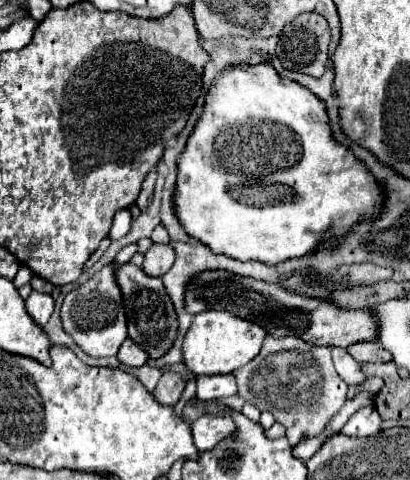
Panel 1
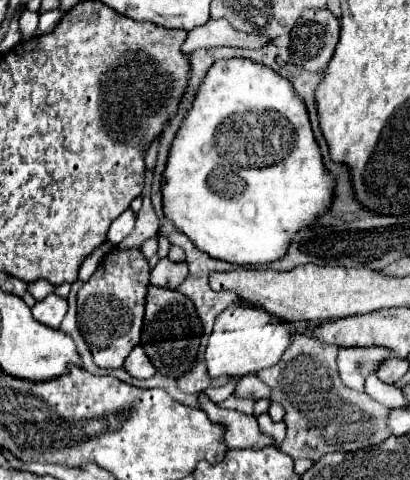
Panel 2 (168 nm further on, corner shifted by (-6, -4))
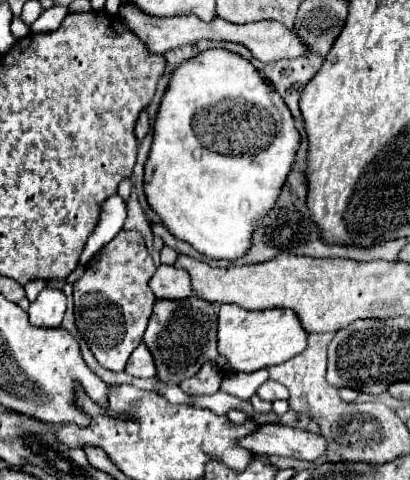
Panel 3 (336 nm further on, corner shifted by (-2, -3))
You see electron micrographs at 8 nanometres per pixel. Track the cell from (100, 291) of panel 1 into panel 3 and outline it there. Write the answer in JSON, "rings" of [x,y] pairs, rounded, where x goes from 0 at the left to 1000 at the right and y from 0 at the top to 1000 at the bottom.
{"rings":[[[298,479],[220,542],[205,575],[180,592],[180,654],[190,692],[215,713],[234,750],[263,771],[298,775],[322,729],[346,713],[346,696],[380,629],[380,617],[361,596],[376,567],[380,554],[356,521],[346,488]]]}

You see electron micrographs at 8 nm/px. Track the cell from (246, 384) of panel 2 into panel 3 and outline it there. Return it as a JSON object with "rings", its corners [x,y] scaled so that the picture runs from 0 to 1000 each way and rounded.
{"rings":[[[668,792],[644,796],[644,800],[629,808],[624,821],[629,821],[639,833],[659,833],[659,838],[668,838],[668,833],[702,833],[702,825],[707,825],[702,808],[693,808],[683,796],[668,796]]]}

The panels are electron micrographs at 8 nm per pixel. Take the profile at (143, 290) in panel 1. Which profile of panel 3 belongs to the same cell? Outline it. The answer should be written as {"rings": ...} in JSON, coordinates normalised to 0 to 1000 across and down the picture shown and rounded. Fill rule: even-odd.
{"rings":[[[463,617],[449,625],[380,625],[366,675],[351,692],[351,717],[366,725],[376,742],[385,788],[395,796],[439,800],[444,792],[483,779],[483,771],[502,754],[527,754],[546,783],[571,779],[571,771],[556,767],[556,754],[537,742],[527,725],[527,679],[532,679],[527,638],[488,625],[483,617]],[[502,638],[507,638],[507,675],[502,675]]]}

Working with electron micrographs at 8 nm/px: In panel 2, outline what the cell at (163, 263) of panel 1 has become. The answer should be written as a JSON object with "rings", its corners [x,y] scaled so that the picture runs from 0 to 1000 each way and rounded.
{"rings":[[[390,540],[380,556],[366,565],[366,594],[429,602],[459,573],[459,556],[449,544],[424,548],[415,540]]]}

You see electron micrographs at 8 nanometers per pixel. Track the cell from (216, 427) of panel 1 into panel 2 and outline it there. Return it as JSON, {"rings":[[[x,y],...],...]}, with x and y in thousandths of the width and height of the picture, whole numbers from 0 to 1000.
{"rings":[[[488,819],[488,848],[502,856],[517,881],[546,885],[546,923],[556,935],[639,935],[663,923],[644,902],[634,902],[620,865],[541,852],[517,840],[498,819]]]}

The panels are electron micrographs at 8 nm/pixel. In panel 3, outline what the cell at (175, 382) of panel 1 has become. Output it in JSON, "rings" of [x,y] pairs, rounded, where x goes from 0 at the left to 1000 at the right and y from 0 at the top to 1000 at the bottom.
{"rings":[[[498,758],[498,767],[478,783],[449,792],[439,800],[439,808],[454,813],[459,821],[468,821],[468,825],[527,821],[537,813],[537,796],[541,796],[541,779],[527,771],[527,763],[517,763],[517,758],[502,763]]]}

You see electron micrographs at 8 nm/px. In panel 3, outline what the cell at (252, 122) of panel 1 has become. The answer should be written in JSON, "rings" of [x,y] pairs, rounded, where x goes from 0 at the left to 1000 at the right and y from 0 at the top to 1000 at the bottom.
{"rings":[[[512,100],[498,108],[483,108],[468,125],[449,125],[449,133],[434,133],[429,146],[415,158],[415,175],[400,192],[400,204],[390,213],[385,238],[376,246],[376,292],[371,308],[351,346],[351,404],[361,417],[361,429],[385,446],[390,463],[434,496],[473,513],[488,529],[522,538],[522,542],[576,542],[610,517],[610,496],[624,479],[624,467],[654,446],[654,438],[668,429],[688,383],[698,379],[698,367],[712,350],[722,308],[732,300],[732,279],[717,263],[717,250],[707,242],[702,221],[693,208],[659,183],[659,175],[624,150],[624,142],[590,117],[556,108],[546,100]]]}

